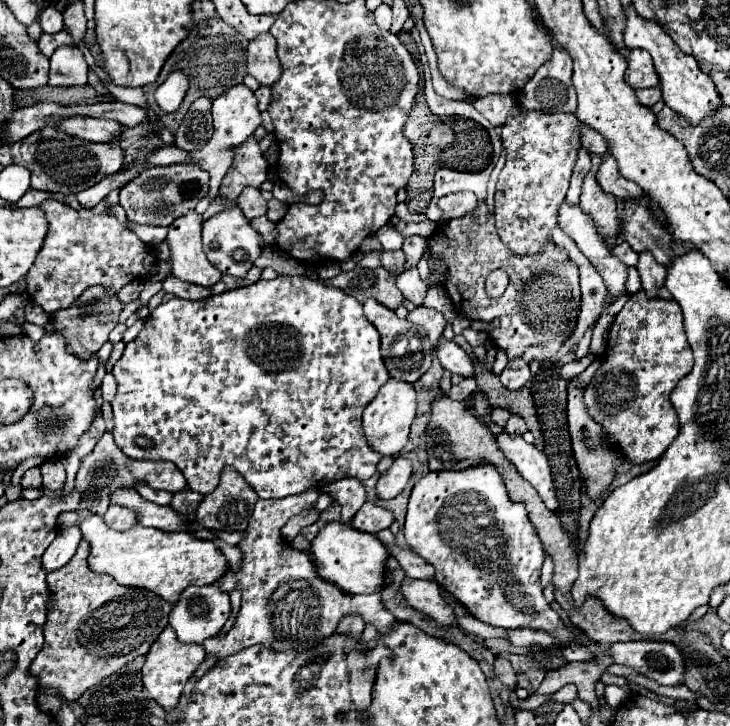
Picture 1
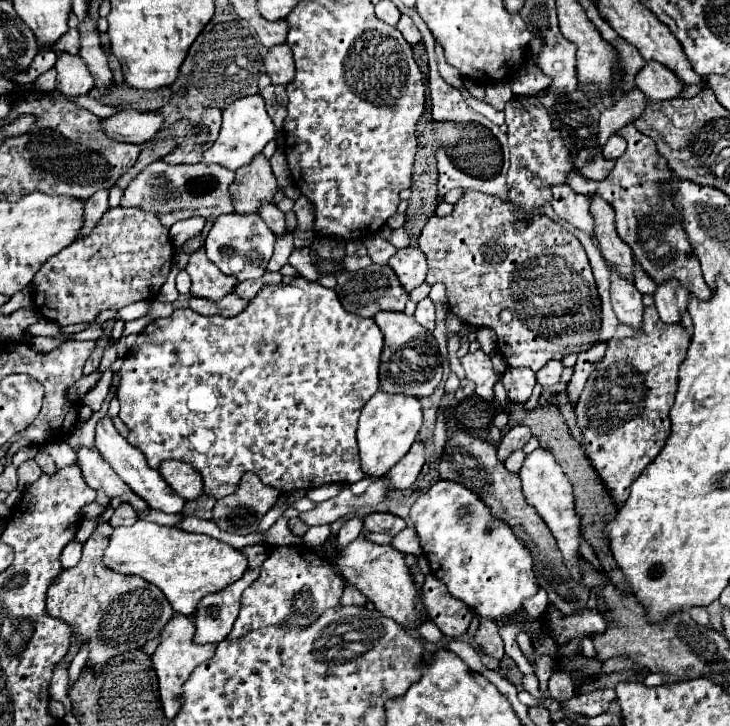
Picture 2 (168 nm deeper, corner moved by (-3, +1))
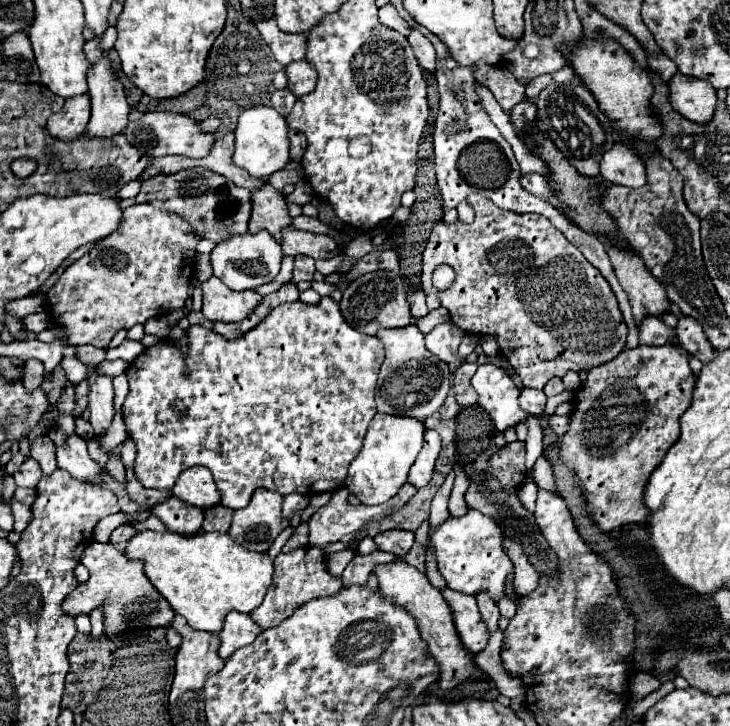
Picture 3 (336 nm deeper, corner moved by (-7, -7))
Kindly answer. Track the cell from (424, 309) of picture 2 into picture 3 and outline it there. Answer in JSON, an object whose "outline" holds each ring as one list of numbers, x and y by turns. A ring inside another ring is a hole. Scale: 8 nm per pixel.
{"outline":[[442,323,426,335,426,349,440,361,448,363,450,371,454,373,466,361,466,357,458,355,458,345,462,337,464,337,462,329,454,327,452,323]]}

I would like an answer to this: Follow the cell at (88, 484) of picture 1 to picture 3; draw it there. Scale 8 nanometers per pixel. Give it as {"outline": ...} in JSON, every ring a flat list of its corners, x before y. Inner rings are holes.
{"outline":[[190,467,186,469,178,483,172,489,172,495,184,503,190,503,200,509,210,509,222,501,220,491,214,483,210,469,206,467]]}

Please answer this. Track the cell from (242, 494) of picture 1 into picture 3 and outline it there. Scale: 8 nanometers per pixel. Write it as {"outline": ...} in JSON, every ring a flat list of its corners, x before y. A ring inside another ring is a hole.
{"outline":[[258,489,248,507,234,511,230,535,250,551,268,551,280,531,290,525,282,515,282,495]]}

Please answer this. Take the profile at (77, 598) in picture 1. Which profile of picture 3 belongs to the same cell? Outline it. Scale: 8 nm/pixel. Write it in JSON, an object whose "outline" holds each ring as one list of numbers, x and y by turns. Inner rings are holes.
{"outline":[[88,543,86,551,82,553,80,563,90,571,90,579,78,585,64,603,64,611,68,615,92,613,96,607,104,605,104,623,106,635,114,637,120,631,140,631,146,627,168,627,174,619,174,611,168,601,152,587,150,579,144,573,142,561,128,559,120,553,112,543]]}

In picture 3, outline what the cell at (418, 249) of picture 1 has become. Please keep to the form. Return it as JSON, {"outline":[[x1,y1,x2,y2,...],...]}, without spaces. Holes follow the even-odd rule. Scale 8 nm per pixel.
{"outline":[[412,289,410,297,408,297,408,303,410,303,410,313,412,313,414,319,426,317,430,313,430,309,426,307,426,295,424,295,422,289]]}

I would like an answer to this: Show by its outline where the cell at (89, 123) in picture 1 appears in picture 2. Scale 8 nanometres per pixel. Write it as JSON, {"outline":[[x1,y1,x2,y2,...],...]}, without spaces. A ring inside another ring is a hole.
{"outline":[[134,109,118,111,116,115,102,119,100,129,106,137,124,143,146,143,154,139,156,131,162,127,164,117,158,113,140,113]]}

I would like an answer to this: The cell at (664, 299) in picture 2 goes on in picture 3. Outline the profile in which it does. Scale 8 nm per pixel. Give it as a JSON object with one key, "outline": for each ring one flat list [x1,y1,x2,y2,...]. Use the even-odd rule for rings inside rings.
{"outline":[[680,317,676,333,678,333,680,345,686,347,688,355,698,357,702,363,710,363,714,359,714,349,708,343,708,339,706,339,698,321,688,319,688,317]]}

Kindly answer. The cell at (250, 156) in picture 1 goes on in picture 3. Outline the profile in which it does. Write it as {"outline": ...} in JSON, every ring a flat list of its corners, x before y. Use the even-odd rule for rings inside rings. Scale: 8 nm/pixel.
{"outline":[[268,183,254,195,254,215,250,219,250,233,258,233,266,229,278,243,282,241,282,229,292,225,292,217,288,215,288,207,284,197]]}

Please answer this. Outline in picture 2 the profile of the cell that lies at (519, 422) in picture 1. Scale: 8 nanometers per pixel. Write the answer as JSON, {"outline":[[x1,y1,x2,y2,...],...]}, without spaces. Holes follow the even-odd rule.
{"outline":[[514,425,504,437,502,437,502,441,500,441,500,445,498,445,498,459,500,461,504,461,514,449,522,449,526,443,528,443,528,439,530,439,530,427,526,427,526,425]]}

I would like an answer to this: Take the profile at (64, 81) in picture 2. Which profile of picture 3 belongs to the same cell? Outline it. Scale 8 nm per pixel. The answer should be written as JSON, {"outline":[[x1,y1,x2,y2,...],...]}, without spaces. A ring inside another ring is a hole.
{"outline":[[88,95,72,97,66,99,64,107,48,119,46,131,56,139,72,141,82,135,82,131,88,125,88,119,90,119,90,97]]}

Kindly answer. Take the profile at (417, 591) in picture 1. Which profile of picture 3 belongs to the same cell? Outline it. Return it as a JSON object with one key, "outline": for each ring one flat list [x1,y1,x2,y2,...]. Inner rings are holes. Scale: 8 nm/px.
{"outline":[[444,589,442,595,454,611,456,629,464,647,468,647,472,653,484,651,484,647,488,645,490,631,486,623,482,621,482,615,476,607,476,599,472,595,464,595,464,593,450,591,450,589]]}

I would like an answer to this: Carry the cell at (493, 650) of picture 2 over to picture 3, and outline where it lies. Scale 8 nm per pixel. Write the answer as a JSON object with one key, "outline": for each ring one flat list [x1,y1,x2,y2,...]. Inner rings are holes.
{"outline":[[480,591,476,595,476,601,478,601,478,609,482,613,482,619,486,621,486,625,490,627,490,633,498,629,498,619,500,619,500,611,498,611,498,605,496,601,486,593,486,591]]}

